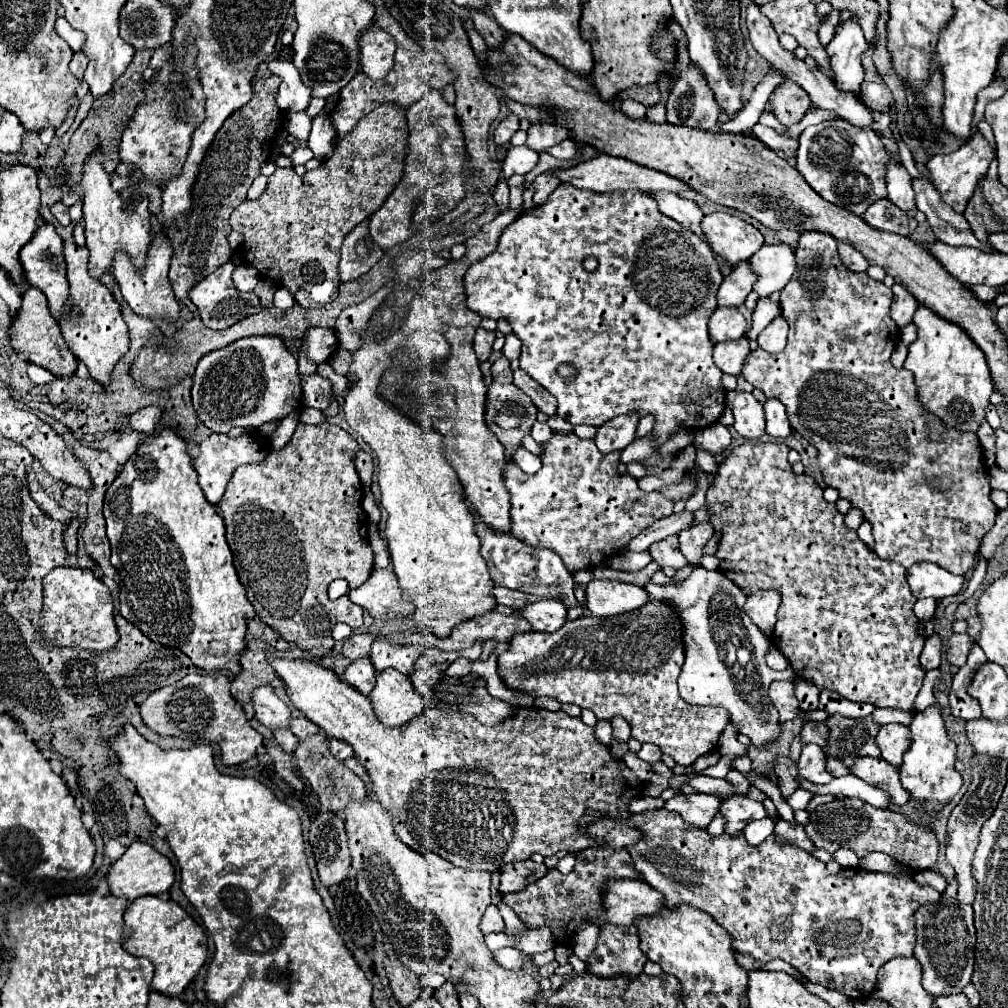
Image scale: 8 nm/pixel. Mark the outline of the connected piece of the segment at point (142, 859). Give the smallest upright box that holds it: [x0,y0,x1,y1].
[106,842,174,902]

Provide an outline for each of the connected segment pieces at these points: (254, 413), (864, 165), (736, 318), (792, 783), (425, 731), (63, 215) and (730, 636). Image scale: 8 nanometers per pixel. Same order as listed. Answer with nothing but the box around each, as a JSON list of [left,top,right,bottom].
[[192,336,302,434],[796,120,888,216],[708,306,748,342],[776,756,800,798],[268,656,642,872],[52,202,72,226],[644,568,798,748]]

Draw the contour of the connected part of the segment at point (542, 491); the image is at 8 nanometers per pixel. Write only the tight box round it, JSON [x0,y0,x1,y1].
[504,434,672,572]

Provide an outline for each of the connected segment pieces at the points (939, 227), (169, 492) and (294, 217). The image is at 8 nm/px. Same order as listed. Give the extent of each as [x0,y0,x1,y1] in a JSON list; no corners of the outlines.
[[912,180,994,252],[104,430,258,674],[230,104,406,308]]

